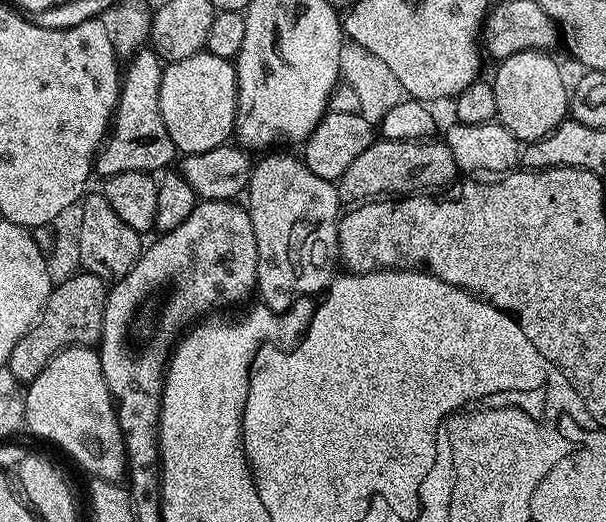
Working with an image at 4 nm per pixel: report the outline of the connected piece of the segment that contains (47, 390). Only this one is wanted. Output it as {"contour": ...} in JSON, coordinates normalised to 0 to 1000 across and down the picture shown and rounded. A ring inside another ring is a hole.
{"contour":[[[114,663],[101,670],[84,693],[41,741],[40,768],[43,778],[41,822],[51,824],[63,839],[76,847],[91,847],[102,854],[109,870],[117,870],[139,898],[144,910],[193,923],[208,908],[208,860],[195,810],[195,787],[182,759],[182,745],[172,728],[165,705],[165,682],[160,669],[145,663]]]}

